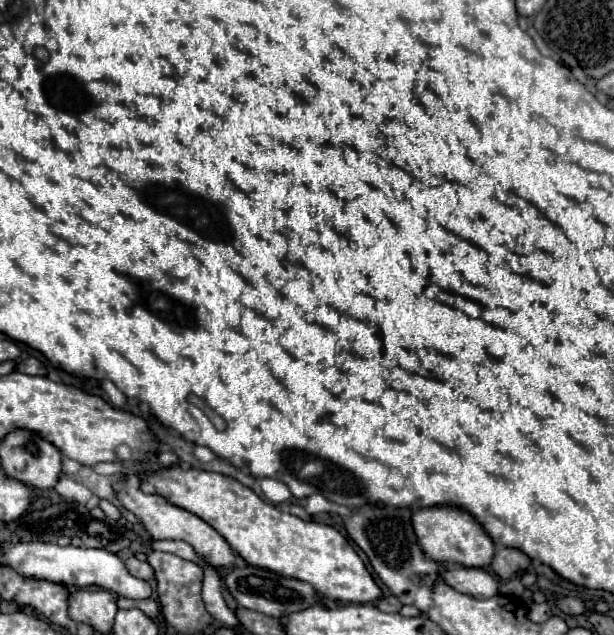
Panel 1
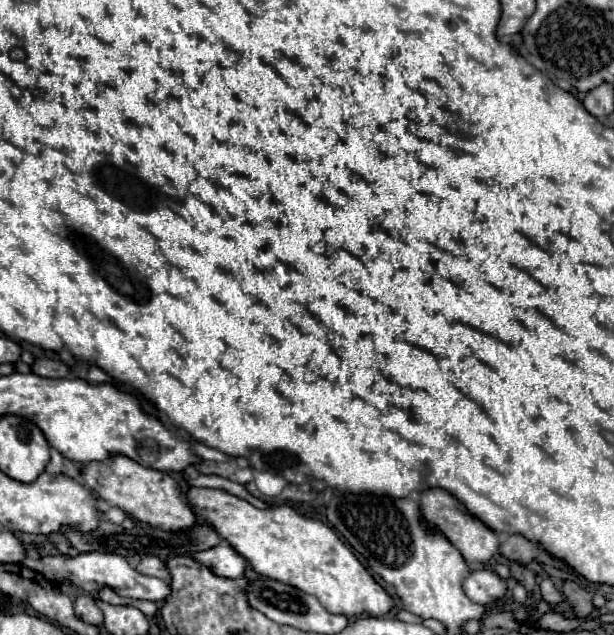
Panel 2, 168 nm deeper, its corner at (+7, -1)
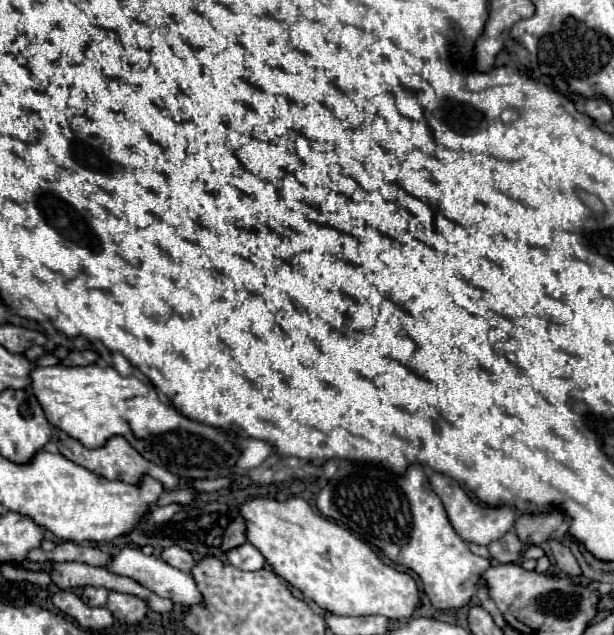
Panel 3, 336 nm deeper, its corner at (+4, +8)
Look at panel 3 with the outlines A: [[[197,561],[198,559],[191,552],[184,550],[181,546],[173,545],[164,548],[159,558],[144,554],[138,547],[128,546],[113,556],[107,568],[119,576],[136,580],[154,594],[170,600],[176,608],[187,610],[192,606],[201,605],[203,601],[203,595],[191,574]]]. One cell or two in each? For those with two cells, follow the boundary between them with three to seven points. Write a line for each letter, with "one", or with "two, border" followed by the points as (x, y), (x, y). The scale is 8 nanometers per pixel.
A: two, border (161, 556), (167, 563), (190, 573)

